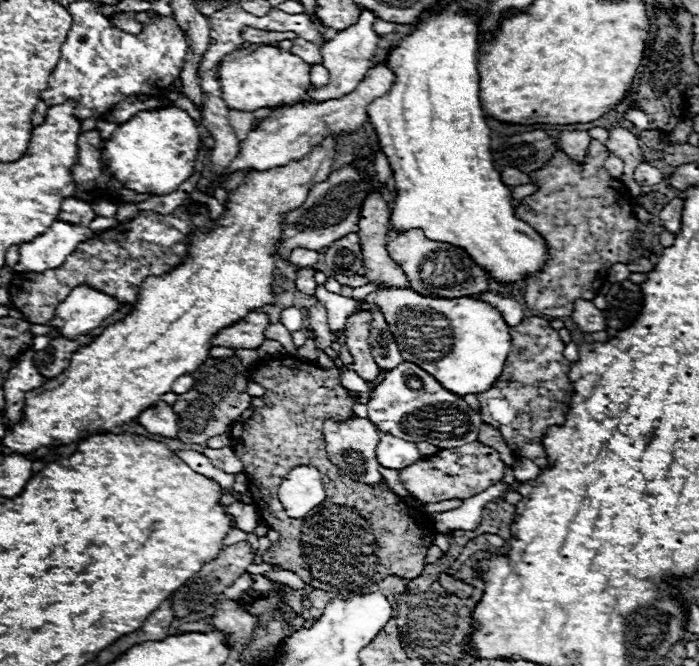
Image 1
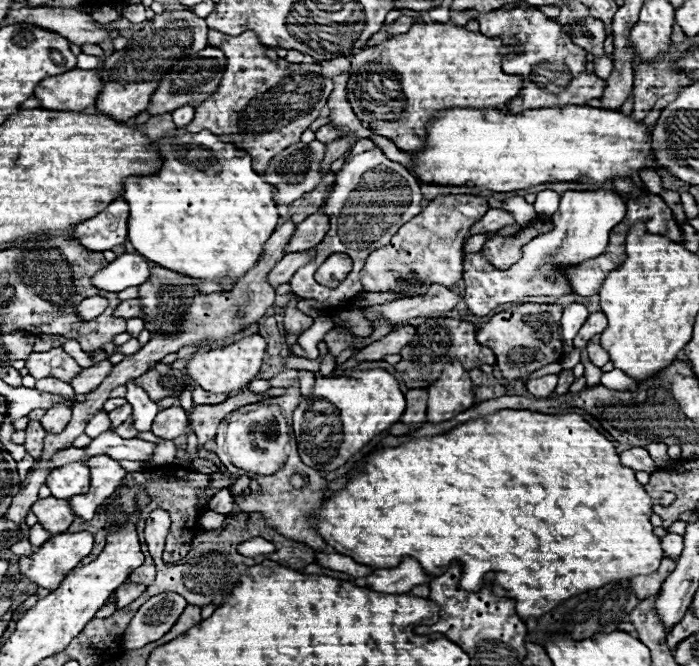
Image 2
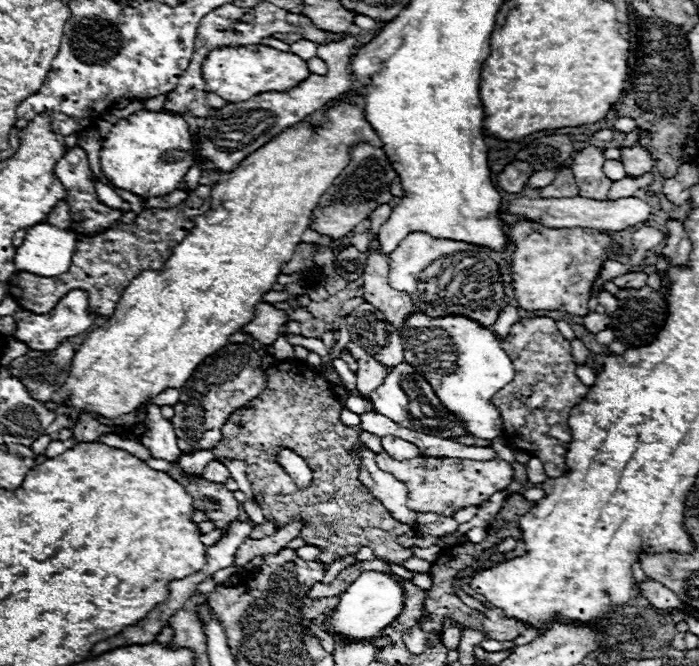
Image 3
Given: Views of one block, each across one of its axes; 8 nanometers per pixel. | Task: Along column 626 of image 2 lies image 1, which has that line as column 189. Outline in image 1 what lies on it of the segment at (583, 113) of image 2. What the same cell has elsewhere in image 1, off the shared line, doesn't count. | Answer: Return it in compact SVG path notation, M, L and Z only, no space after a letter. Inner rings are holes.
M158 108L134 114L130 120L122 122L114 134L106 140L102 148L102 160L112 176L124 184L124 188L138 194L162 196L178 190L186 182L196 164L200 146L200 132L194 118L182 108Z

